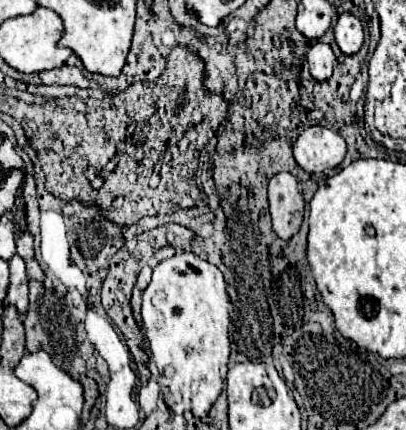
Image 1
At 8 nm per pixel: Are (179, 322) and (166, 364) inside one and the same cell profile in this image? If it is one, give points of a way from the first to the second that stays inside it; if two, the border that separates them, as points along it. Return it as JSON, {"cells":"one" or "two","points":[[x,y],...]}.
{"cells":"one","points":[[165,361]]}

